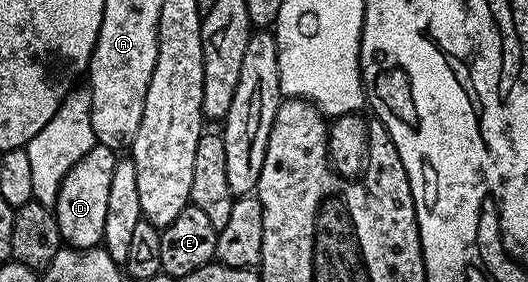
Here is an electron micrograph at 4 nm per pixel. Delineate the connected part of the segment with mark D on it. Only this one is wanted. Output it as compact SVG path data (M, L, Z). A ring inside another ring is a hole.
M95 142L92 143L89 154L85 154L85 158L81 158L69 170L69 174L65 174L53 209L64 245L82 250L94 248L102 241L105 209L109 207L109 186L113 183L116 159L116 149Z

